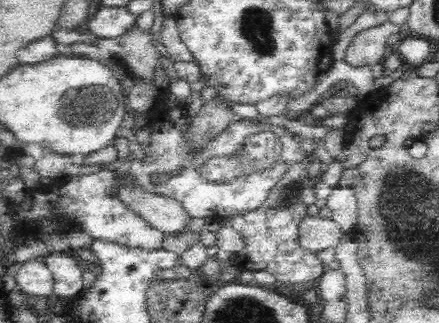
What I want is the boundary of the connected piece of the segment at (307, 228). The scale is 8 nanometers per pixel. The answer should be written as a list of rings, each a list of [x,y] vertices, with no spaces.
[[[308,216],[299,225],[299,242],[304,251],[317,253],[336,247],[341,241],[341,227],[331,219]]]

